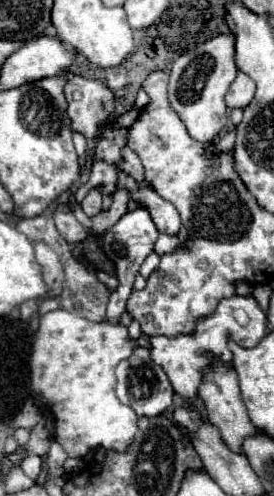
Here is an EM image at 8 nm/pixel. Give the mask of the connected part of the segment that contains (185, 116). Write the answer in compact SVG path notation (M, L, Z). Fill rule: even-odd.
M221 34L205 44L197 46L193 52L181 54L171 68L169 78L169 104L185 124L189 136L201 144L211 144L227 126L227 104L225 92L237 76L235 66L235 36Z

